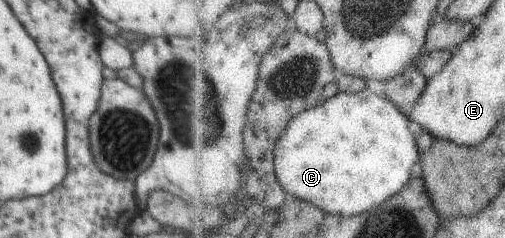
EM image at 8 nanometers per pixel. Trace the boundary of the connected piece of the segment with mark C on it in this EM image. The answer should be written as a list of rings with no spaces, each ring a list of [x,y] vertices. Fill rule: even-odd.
[[[366,88],[360,91],[360,93],[340,92],[326,101],[326,103],[319,104],[294,117],[292,123],[288,125],[286,133],[280,137],[280,141],[276,145],[276,173],[278,173],[280,183],[284,185],[284,189],[286,189],[291,198],[300,198],[304,201],[309,201],[316,205],[316,207],[325,209],[336,215],[354,217],[354,215],[368,213],[374,207],[380,207],[382,203],[392,199],[392,197],[396,197],[398,193],[402,193],[408,187],[408,183],[412,181],[412,177],[417,174],[414,167],[417,166],[416,163],[418,161],[421,161],[421,156],[420,145],[418,145],[418,139],[416,139],[416,135],[412,131],[412,118],[409,114],[405,114],[403,108],[390,100],[387,95],[384,97],[384,95],[378,95],[376,91]]]

